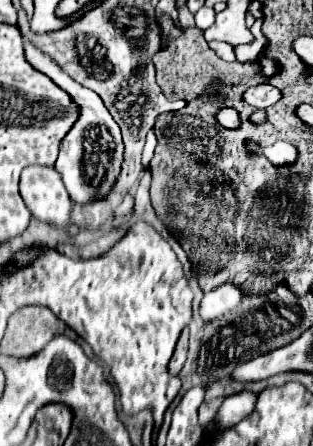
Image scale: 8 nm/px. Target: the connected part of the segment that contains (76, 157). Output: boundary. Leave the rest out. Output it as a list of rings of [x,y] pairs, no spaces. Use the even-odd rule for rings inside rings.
[[[24,38],[24,52],[26,60],[40,72],[44,72],[48,78],[52,78],[62,90],[66,90],[76,104],[80,104],[80,118],[72,126],[72,130],[66,134],[66,138],[60,144],[60,156],[56,160],[56,172],[62,176],[62,182],[72,198],[74,204],[88,204],[96,200],[104,200],[110,190],[116,184],[116,178],[120,176],[122,162],[124,162],[124,142],[122,142],[122,132],[112,114],[106,110],[102,98],[74,82],[68,74],[64,74],[52,60],[50,56],[42,54],[38,48],[34,48],[26,38]]]

